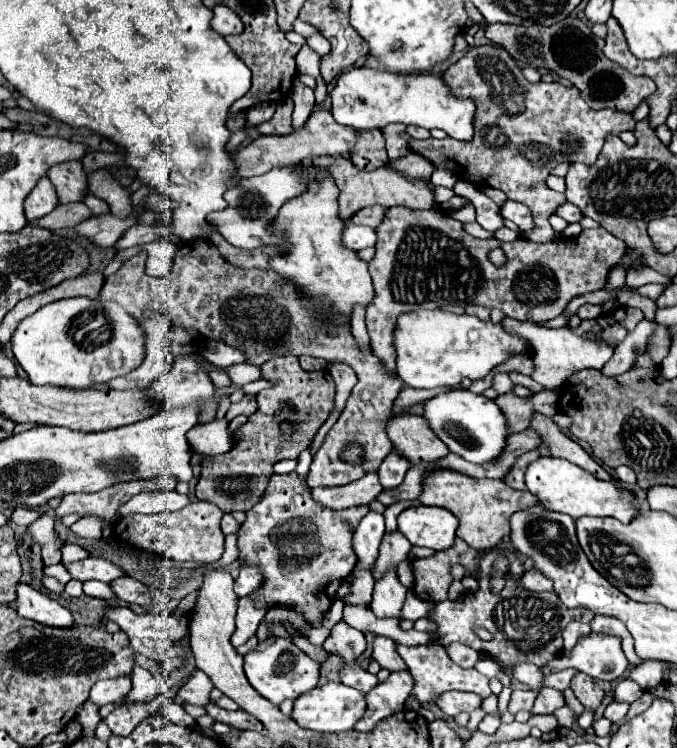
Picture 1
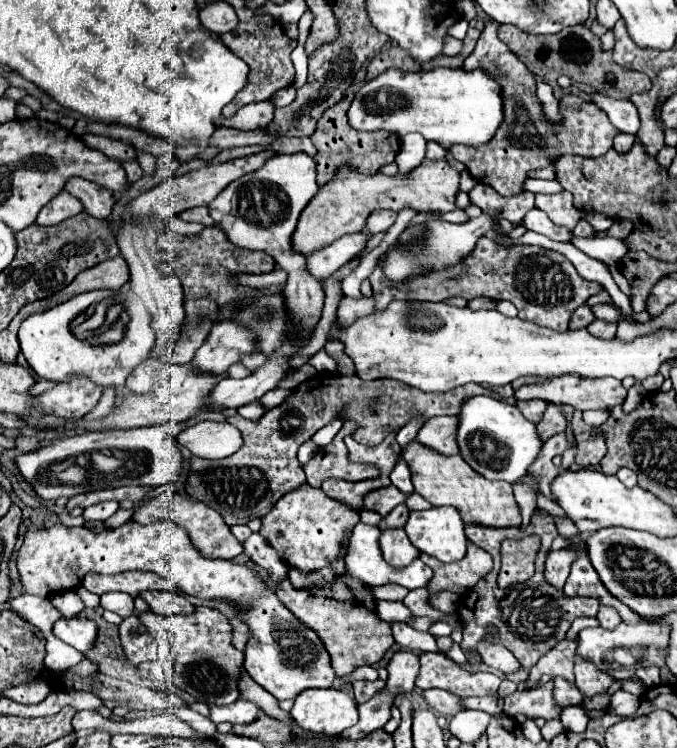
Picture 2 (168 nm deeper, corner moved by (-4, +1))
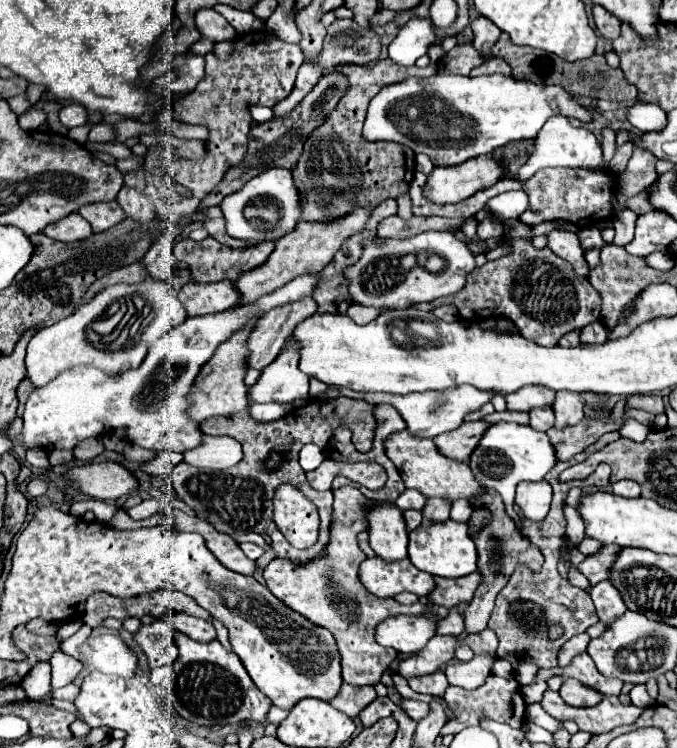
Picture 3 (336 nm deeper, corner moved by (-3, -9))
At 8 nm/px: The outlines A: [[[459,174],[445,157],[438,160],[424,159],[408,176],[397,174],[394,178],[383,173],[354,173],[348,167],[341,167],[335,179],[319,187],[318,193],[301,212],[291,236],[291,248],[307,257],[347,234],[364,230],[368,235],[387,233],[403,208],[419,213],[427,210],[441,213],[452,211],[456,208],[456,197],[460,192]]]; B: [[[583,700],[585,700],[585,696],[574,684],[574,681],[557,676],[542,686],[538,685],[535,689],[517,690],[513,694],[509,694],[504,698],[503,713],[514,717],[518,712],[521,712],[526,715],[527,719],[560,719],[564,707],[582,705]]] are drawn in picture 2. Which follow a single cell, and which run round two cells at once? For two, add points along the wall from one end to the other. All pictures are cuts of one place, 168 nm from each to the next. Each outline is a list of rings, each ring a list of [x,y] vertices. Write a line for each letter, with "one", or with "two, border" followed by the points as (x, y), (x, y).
A: two, border (397, 213), (391, 209), (377, 209), (366, 219), (365, 229)
B: two, border (553, 680), (553, 698), (563, 707)

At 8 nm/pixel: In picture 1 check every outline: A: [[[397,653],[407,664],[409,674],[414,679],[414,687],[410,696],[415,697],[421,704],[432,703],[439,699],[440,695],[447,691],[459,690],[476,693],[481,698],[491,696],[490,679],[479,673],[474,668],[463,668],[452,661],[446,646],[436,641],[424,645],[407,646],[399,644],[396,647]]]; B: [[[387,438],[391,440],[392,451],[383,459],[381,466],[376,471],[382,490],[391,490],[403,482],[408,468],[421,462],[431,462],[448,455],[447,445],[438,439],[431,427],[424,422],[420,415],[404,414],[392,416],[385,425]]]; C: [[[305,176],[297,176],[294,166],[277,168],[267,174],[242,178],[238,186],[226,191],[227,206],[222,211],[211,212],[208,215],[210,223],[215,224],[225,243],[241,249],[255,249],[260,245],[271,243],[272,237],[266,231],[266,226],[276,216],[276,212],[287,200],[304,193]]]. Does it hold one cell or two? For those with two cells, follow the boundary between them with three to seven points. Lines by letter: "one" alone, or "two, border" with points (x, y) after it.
A: one
B: two, border (392, 450), (400, 454), (412, 465)
C: one

